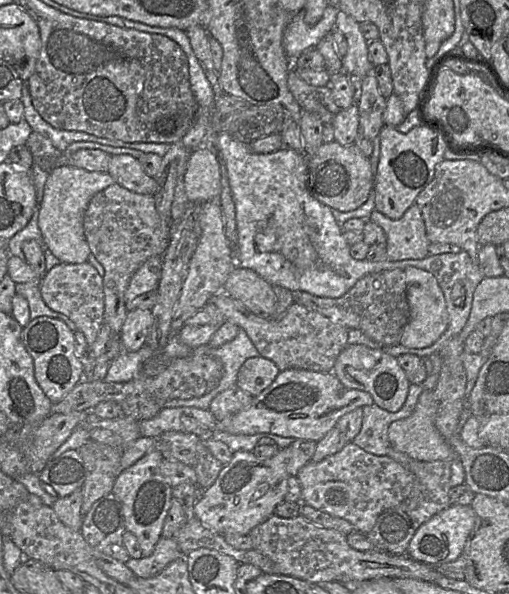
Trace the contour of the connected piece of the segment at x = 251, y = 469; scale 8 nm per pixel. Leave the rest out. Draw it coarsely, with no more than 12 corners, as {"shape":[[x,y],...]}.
{"shape":[[286,450],[236,451],[194,516],[248,535],[285,500]]}

